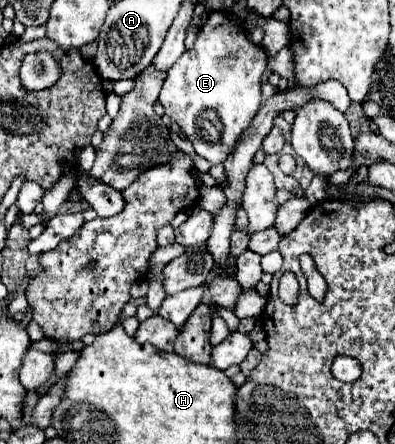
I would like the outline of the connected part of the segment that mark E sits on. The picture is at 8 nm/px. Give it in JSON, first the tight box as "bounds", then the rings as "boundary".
{"bounds":[160,20,268,164],"boundary":[[[226,20],[226,28],[220,26],[210,26],[198,30],[198,38],[192,50],[184,52],[180,60],[168,70],[168,78],[162,86],[160,92],[160,104],[164,106],[164,112],[168,118],[178,122],[186,138],[194,144],[194,150],[198,156],[206,158],[210,164],[222,164],[242,132],[250,126],[252,118],[256,116],[260,108],[260,82],[262,82],[262,72],[266,68],[268,56],[262,46],[254,46],[248,40],[248,34],[244,28],[232,24]]]}

